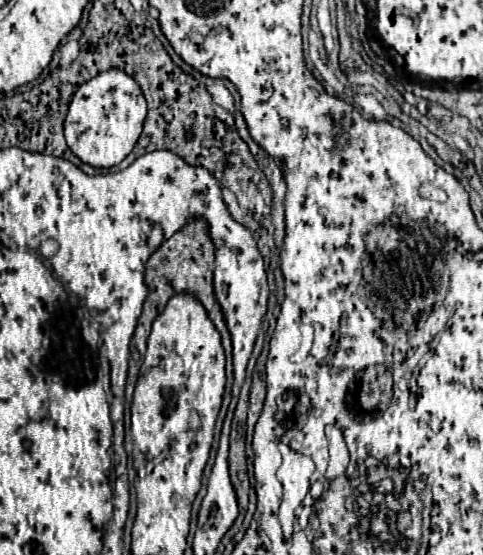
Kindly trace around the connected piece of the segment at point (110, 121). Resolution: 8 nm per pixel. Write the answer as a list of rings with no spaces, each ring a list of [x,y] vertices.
[[[110,68],[82,84],[70,102],[64,122],[64,134],[70,150],[86,164],[112,168],[120,164],[134,148],[146,118],[146,100],[138,82],[124,70]]]

